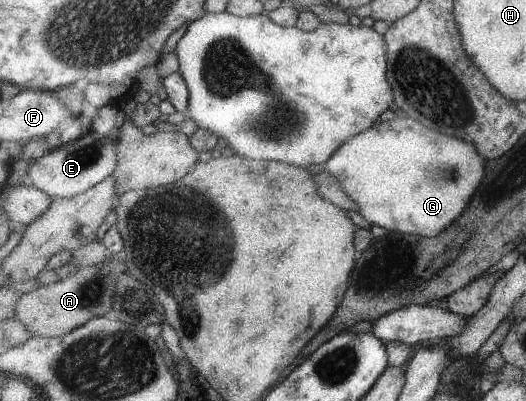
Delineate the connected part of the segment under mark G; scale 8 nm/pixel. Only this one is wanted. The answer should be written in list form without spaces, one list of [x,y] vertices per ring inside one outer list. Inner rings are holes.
[[[403,117],[373,125],[369,131],[349,139],[329,161],[327,169],[337,176],[345,193],[357,203],[357,212],[372,225],[386,229],[387,234],[415,234],[439,237],[469,205],[485,177],[483,155],[475,143],[451,137],[440,131],[425,129],[423,123]]]

